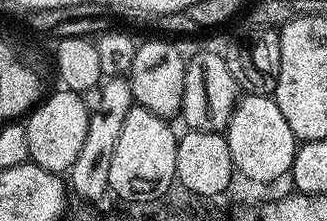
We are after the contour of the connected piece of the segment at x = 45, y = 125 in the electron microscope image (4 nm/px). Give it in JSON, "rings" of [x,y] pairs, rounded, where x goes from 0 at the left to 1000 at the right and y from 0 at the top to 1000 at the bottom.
{"rings":[[[183,398],[177,416],[156,443],[147,434],[122,452],[80,534],[76,579],[89,629],[86,715],[138,774],[193,792],[223,756],[223,738],[235,738],[235,701],[248,701],[278,516],[269,511],[245,425],[199,398]]]}

